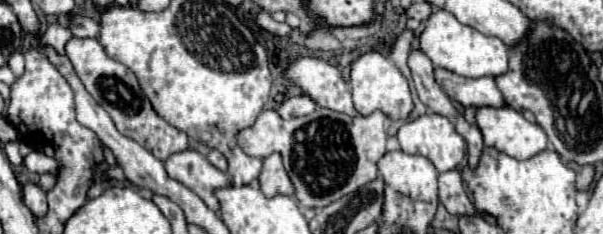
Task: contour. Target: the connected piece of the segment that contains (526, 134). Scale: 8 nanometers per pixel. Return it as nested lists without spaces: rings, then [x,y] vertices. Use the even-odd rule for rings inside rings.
[[[480,107],[476,113],[476,123],[484,135],[484,145],[496,147],[498,151],[514,157],[514,159],[530,159],[538,153],[542,153],[548,145],[546,133],[540,125],[530,123],[522,117],[520,111],[510,109],[510,107]]]

